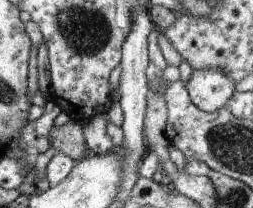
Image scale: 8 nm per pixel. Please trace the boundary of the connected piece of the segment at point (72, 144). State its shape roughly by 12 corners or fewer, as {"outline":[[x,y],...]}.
{"outline":[[73,119],[51,130],[51,146],[79,161],[90,154]]}

